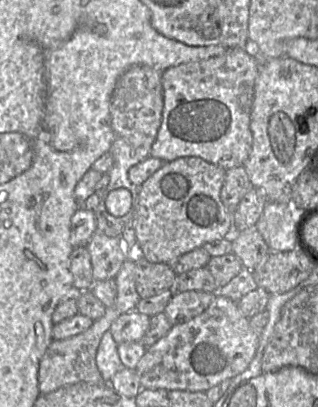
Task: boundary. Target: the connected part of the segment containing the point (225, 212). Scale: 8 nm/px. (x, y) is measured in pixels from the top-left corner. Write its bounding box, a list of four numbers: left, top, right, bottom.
[133,156,233,265]

